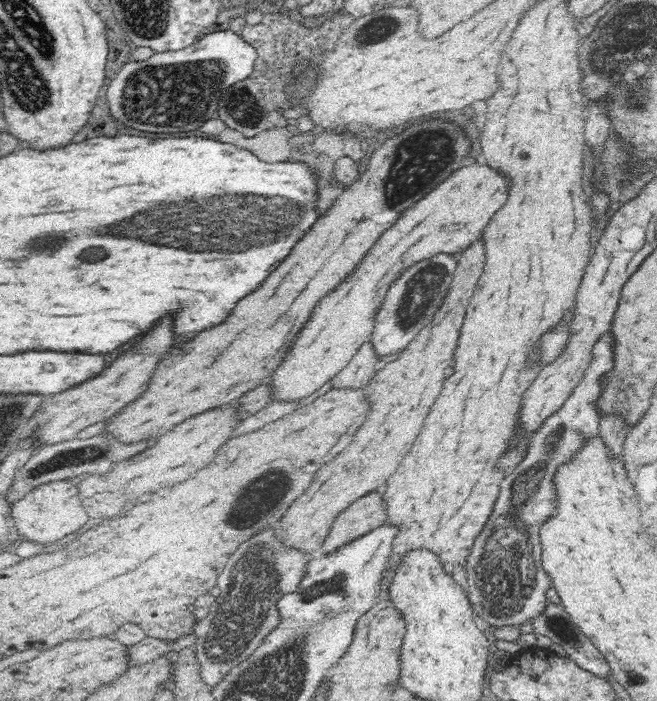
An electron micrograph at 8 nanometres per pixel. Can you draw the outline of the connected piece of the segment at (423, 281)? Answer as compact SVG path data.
M436 254L428 260L410 266L396 282L390 284L382 306L377 310L374 326L368 338L369 344L373 346L375 360L381 362L388 354L400 354L416 334L434 320L434 314L446 298L456 266L450 254Z

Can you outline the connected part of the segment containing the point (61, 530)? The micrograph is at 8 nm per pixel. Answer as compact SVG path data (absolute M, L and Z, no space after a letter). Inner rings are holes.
M71 480L48 482L48 484L34 488L11 505L11 515L21 537L49 547L50 544L53 546L62 540L70 540L64 536L71 536L72 533L77 532L82 524L88 522L89 518L87 512L83 511L80 499L78 499L76 485Z

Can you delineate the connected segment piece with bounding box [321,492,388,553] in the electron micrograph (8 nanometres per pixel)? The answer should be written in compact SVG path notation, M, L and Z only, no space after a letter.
M368 492L334 519L332 530L322 544L322 552L332 552L338 545L350 542L350 538L366 534L368 530L382 524L386 518L388 514L384 498L378 492Z

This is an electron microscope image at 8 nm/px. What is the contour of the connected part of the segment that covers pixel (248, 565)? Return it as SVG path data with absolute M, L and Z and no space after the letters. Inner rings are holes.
M270 528L270 532L262 532L262 534L254 536L252 540L248 540L248 542L239 546L240 548L237 548L238 552L235 552L234 556L230 556L226 568L223 568L217 576L217 586L221 590L220 596L211 605L208 616L200 622L195 622L193 628L194 647L198 646L198 648L195 648L195 654L198 654L197 660L202 662L202 670L206 672L206 674L202 672L202 676L208 684L214 684L216 680L220 680L220 676L223 676L230 667L249 657L262 644L263 636L266 636L266 633L269 633L270 629L274 628L280 620L276 603L282 596L286 596L286 594L290 594L298 588L299 580L306 572L305 554L281 544L273 535L272 528Z

